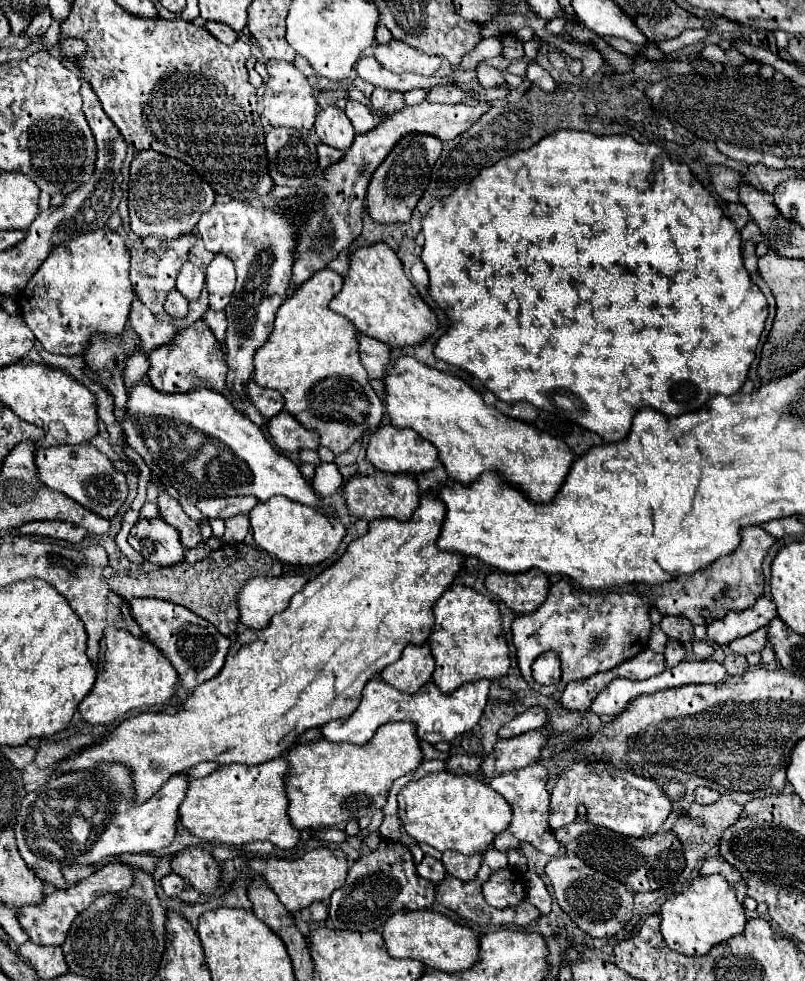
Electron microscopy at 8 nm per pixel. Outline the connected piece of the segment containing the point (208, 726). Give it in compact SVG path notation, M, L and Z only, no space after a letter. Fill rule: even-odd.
M423 494L421 496L421 502L419 502L419 508L415 510L415 514L411 516L411 520L407 522L401 522L401 520L395 520L395 518L377 518L369 524L369 530L365 536L353 540L345 554L335 562L331 564L325 572L321 572L315 580L307 582L307 586L297 592L293 598L291 598L291 604L285 612L279 612L271 618L269 626L265 630L245 630L237 636L237 640L233 642L233 646L229 648L229 654L227 654L227 660L225 660L225 666L221 668L221 672L207 680L205 684L197 686L191 696L185 700L183 706L179 708L165 708L161 712L145 712L145 714L139 714L139 716L133 716L129 720L123 720L117 730L113 730L109 736L103 738L101 744L95 744L91 748L85 748L77 754L73 754L67 764L63 766L63 772L71 772L71 770L79 770L79 768L93 768L95 764L99 762L121 762L121 764L127 764L133 768L133 784L135 784L135 802L137 804L143 804L143 800L151 798L175 772L183 772L183 770L189 770L193 768L195 764L199 762L207 762L207 760L213 760L213 762L219 762L219 764L247 764L247 766L253 766L253 764L263 764L267 760L273 760L273 758L279 758L297 738L299 734L303 734L305 730L309 728L319 728L323 726L325 722L331 722L331 720L337 720L337 718L347 718L351 716L351 712L355 712L355 708L359 706L359 700L361 700L361 690L365 686L365 682L369 678L373 678L375 674L379 674L385 666L389 666L391 662L399 660L403 648L407 644L423 644L427 642L431 630L433 630L433 624L435 624L435 618L433 618L433 606L435 602L441 598L441 594L451 586L453 578L457 576L457 572L463 568L463 560L459 554L455 552L443 552L437 548L437 538L439 538L439 532L441 532L441 526L443 526L443 520L445 520L445 508L443 508L443 502L435 496L435 494Z

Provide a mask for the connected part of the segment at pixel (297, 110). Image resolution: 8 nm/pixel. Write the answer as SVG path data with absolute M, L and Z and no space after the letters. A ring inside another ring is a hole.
M267 60L265 66L267 66L269 80L265 84L267 88L263 94L263 106L265 106L263 114L267 116L271 126L311 130L317 116L317 98L307 76L293 62L285 62L285 60Z

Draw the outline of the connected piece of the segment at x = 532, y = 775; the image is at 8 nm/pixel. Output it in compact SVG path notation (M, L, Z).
M533 762L523 770L515 770L515 772L507 772L501 774L497 778L493 778L491 788L495 792L499 792L513 808L513 820L509 824L509 828L505 832L501 832L493 846L501 852L509 852L509 850L517 850L521 846L521 842L529 842L533 844L537 850L541 850L543 854L557 854L559 850L559 842L555 840L555 834L549 826L549 792L547 792L547 770Z

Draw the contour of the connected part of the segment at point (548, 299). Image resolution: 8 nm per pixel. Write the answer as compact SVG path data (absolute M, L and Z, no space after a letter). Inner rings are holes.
M559 130L559 132L553 132L551 136L545 136L543 140L539 140L539 144L535 144L535 148L529 148L529 150L520 150L515 152L515 155L511 155L499 160L499 164L493 164L491 168L485 168L483 172L479 172L479 176L455 190L451 196L439 200L431 210L429 214L423 218L423 234L425 234L425 246L423 246L423 254L421 254L421 260L425 262L427 270L429 270L429 278L431 278L431 284L429 284L429 294L433 296L433 300L447 312L449 320L451 320L451 328L447 330L445 336L439 338L437 346L435 346L435 356L443 362L449 362L449 364L455 364L471 374L475 374L491 392L495 392L495 396L503 402L519 402L519 400L525 400L525 402L531 402L535 404L535 408L539 410L545 410L545 412L551 412L551 414L563 414L567 416L571 422L579 424L581 428L585 430L591 430L595 434L599 434L605 442L619 442L623 438L627 438L629 434L629 428L631 428L631 420L635 416L635 412L639 408L645 408L645 406L651 406L659 412L663 412L665 416L681 416L685 412L693 412L693 410L699 410L701 406L705 406L705 402L717 394L735 394L741 390L741 386L745 384L747 380L747 372L749 372L749 366L755 358L755 348L757 348L757 342L761 338L761 332L763 332L763 326L765 326L765 320L767 320L767 300L763 296L763 292L759 290L757 284L751 282L749 278L749 272L747 268L743 266L743 256L741 256L741 232L735 228L735 224L725 218L725 222L721 222L723 218L723 210L719 206L719 202L711 196L711 192L693 176L691 168L687 164L679 164L679 162L673 162L669 159L668 154L664 149L653 144L639 144L635 142L631 136L597 136L597 134L591 134L591 132L579 132L579 130Z

